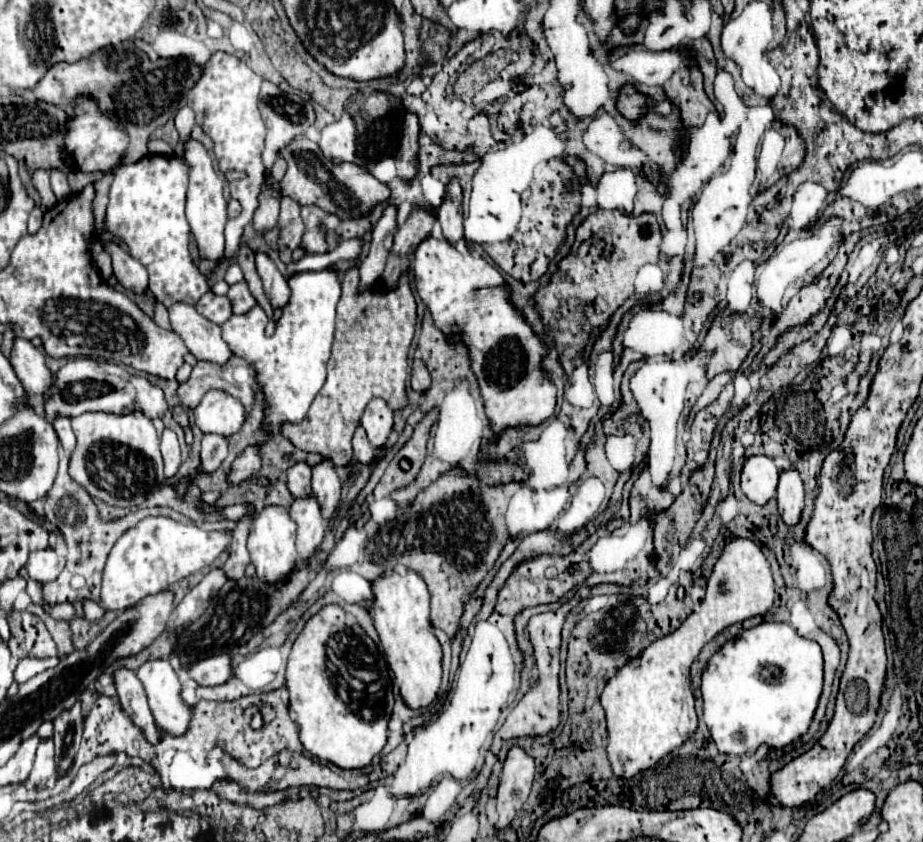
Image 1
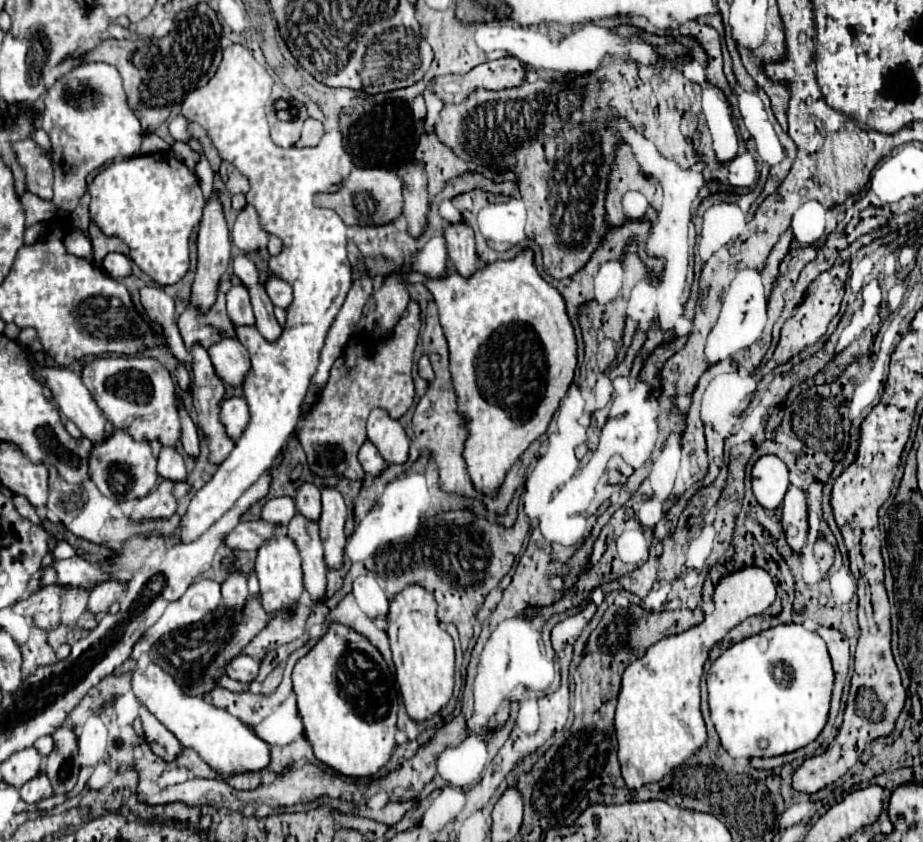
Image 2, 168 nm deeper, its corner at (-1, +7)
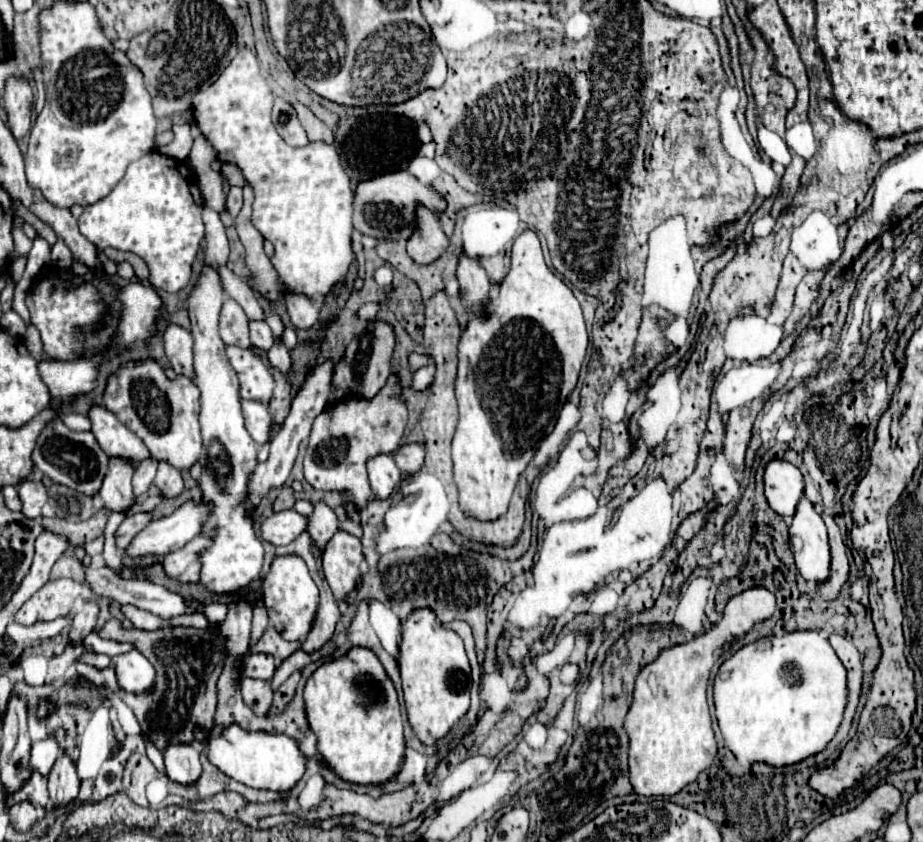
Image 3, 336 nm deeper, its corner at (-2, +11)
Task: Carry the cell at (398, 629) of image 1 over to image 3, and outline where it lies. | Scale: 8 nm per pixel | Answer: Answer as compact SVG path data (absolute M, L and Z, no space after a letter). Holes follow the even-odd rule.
M415 609L403 623L403 641L399 647L399 669L405 693L407 717L415 737L423 745L443 739L469 711L471 665L461 637L445 629L431 609Z

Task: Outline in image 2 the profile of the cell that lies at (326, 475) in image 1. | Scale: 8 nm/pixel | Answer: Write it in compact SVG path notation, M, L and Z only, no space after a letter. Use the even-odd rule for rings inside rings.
M324 485L322 493L322 515L320 515L320 537L324 543L324 559L332 569L342 567L342 553L346 545L344 537L344 521L346 521L346 505L336 487Z

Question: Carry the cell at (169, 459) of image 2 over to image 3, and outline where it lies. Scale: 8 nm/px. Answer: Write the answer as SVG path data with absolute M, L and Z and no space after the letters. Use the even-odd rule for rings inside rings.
M159 463L157 475L153 479L153 485L159 489L159 493L165 499L175 499L175 497L179 497L183 493L181 473L175 467L171 467L169 463Z

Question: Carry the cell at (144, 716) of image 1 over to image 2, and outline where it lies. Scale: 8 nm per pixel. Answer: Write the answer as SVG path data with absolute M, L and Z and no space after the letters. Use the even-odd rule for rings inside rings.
M140 705L138 715L140 715L144 737L146 737L146 743L150 745L150 749L166 761L174 759L182 749L180 741L144 705Z

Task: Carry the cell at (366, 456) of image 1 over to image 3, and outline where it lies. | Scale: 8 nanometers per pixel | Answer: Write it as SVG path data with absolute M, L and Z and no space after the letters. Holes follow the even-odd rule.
M377 455L367 463L371 489L377 499L389 499L395 491L395 487L403 481L403 475L399 473L399 467L395 465L391 455Z

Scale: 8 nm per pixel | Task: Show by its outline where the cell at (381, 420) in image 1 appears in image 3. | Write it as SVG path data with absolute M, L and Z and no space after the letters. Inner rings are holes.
M417 443L405 445L405 447L401 447L401 449L395 453L393 459L395 459L397 467L401 469L401 473L403 473L405 477L415 475L415 473L421 471L423 465L425 465L425 451L423 451L423 445L417 445Z

